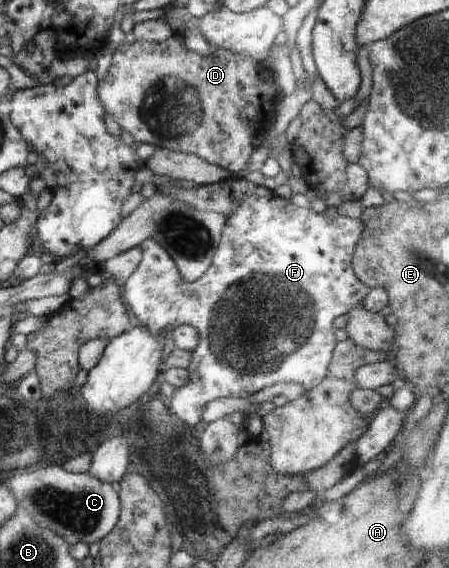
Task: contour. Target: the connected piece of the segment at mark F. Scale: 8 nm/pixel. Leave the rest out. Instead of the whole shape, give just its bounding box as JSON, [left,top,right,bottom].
[121,176,370,431]

